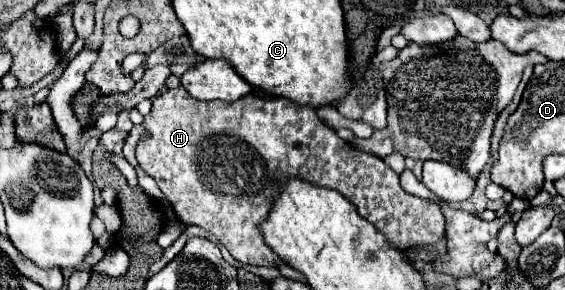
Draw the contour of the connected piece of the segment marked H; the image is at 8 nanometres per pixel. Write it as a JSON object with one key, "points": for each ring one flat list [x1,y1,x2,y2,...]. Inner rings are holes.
{"points":[[180,87,166,89,154,97,152,111,144,117,142,125,146,127,148,137,136,147,140,167,154,177,160,191,170,199,180,221,214,233,240,263,262,267,286,265,284,259,276,257,276,253,266,247,260,223,266,221,272,203,290,177,342,193,356,207,358,215,370,221,386,237,392,249,406,251,414,245,436,245,446,235,444,215,436,203,404,193,398,175,380,157,352,149,352,145,320,121,316,111,308,105,296,105,282,97,258,99,256,95,248,95,234,103,198,101,184,87]]}

